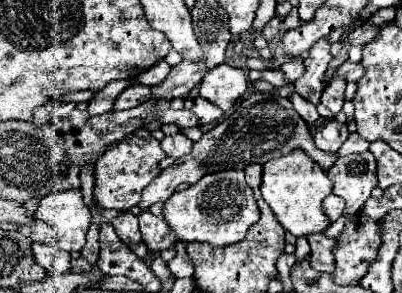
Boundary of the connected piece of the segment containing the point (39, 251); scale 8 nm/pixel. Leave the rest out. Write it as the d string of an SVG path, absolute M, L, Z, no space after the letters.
M32 243L32 253L38 265L46 269L48 275L64 275L70 271L70 253L46 245L46 243Z

